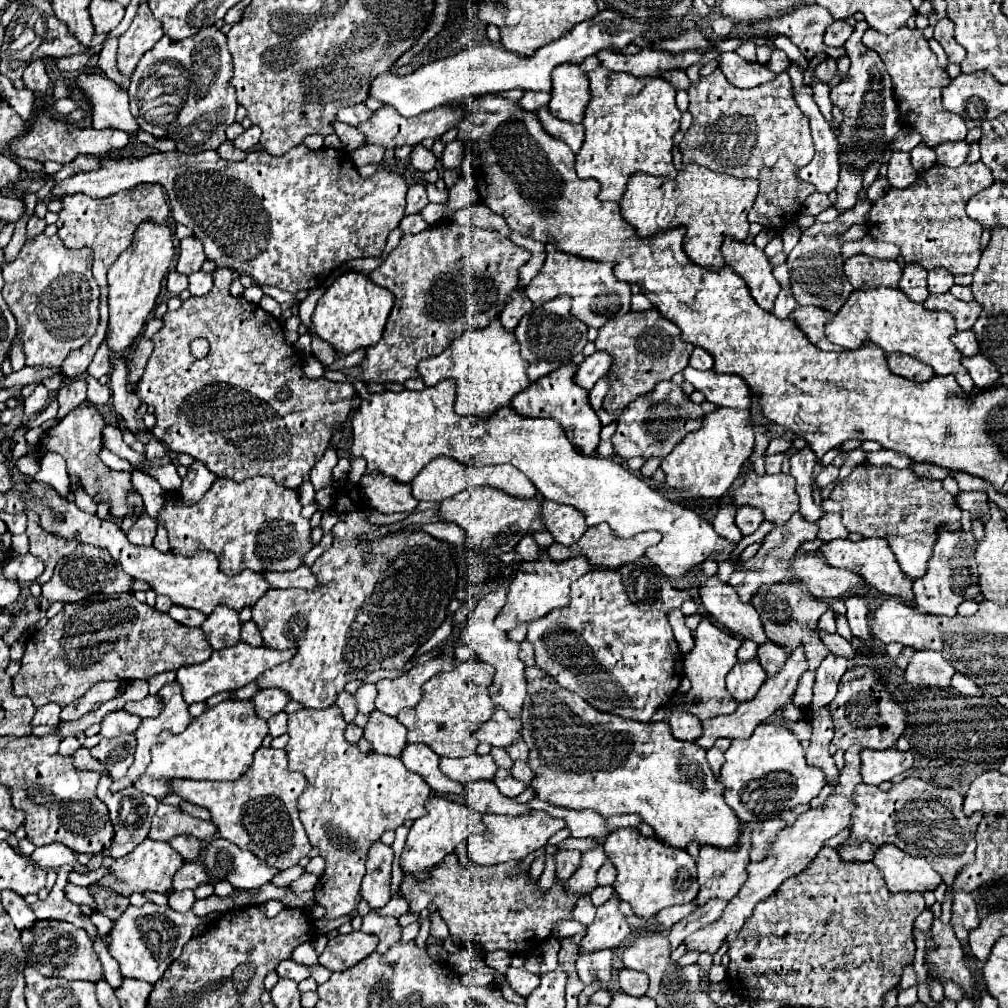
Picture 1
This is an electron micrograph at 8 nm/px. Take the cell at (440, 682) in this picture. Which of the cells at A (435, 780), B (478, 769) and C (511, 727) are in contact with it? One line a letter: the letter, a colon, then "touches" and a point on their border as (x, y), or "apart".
A: touches (426, 746)
B: touches (457, 757)
C: touches (479, 725)

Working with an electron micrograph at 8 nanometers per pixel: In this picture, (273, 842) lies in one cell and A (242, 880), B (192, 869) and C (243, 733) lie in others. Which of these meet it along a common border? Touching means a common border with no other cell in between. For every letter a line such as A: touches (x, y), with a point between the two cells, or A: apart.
A: touches (249, 851)
B: apart
C: touches (215, 780)

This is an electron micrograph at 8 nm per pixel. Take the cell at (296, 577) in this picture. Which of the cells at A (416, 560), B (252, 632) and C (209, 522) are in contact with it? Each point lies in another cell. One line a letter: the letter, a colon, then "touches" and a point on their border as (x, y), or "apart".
A: touches (300, 587)
B: apart
C: touches (282, 570)

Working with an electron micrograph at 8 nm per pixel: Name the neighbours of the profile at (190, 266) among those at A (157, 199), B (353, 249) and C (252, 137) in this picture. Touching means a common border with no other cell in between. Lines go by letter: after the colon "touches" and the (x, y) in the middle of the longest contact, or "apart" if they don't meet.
A: apart
B: touches (201, 245)
C: apart

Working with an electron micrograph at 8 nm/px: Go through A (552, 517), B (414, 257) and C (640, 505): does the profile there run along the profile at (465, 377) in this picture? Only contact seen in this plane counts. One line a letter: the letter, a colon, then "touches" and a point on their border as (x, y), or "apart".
A: apart
B: touches (449, 344)
C: touches (454, 400)

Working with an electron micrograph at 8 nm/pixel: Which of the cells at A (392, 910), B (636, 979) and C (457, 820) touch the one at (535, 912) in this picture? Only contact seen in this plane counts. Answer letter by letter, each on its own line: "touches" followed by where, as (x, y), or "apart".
A: touches (405, 901)
B: apart
C: touches (441, 861)

